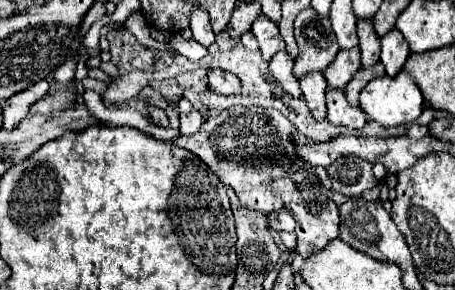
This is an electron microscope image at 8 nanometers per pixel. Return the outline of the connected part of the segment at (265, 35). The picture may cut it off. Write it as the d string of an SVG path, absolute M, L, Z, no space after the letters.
M258 16L252 24L252 30L250 30L258 44L260 44L260 52L262 52L262 58L266 62L272 60L272 56L280 50L284 50L284 44L282 44L282 38L280 38L280 32L278 32L278 26L272 22L272 20L266 20L266 16Z

